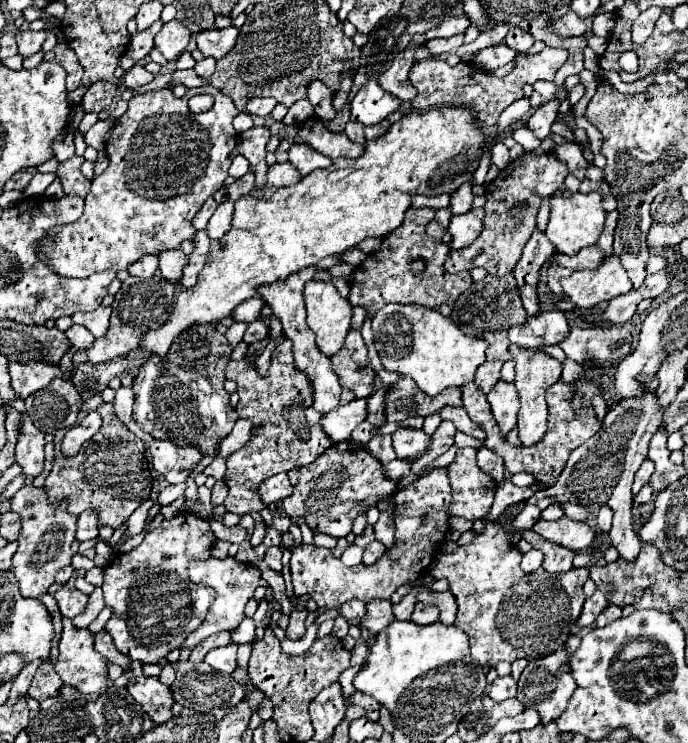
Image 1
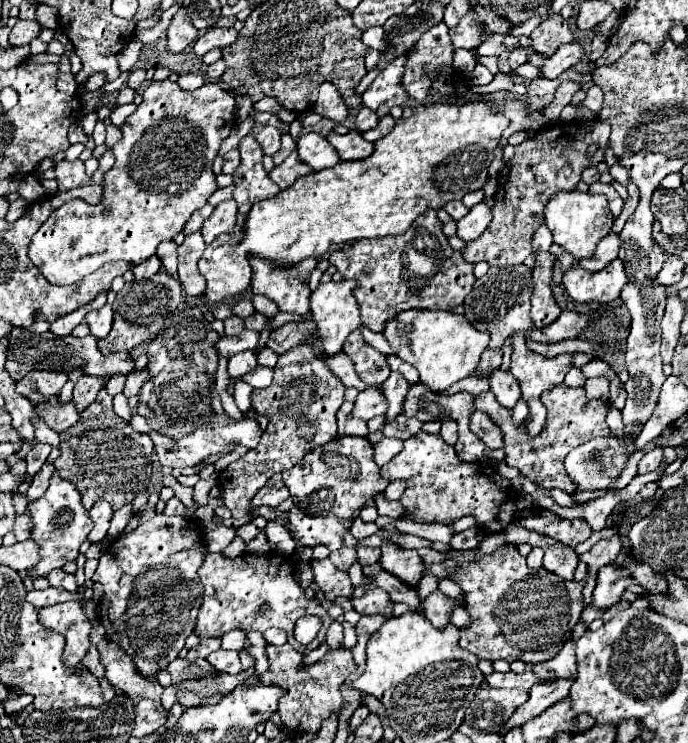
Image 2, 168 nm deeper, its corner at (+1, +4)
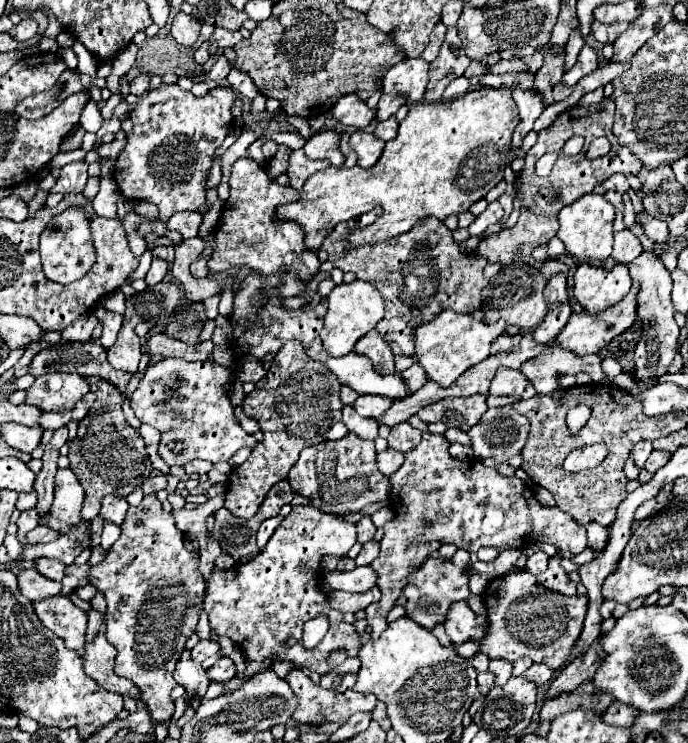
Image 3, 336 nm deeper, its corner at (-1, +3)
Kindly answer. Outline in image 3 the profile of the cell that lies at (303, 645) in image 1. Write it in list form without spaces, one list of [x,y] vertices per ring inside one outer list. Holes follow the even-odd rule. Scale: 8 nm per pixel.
[[[187,648],[181,654],[173,676],[175,676],[175,682],[185,688],[187,696],[199,696],[199,698],[203,698],[207,688],[209,688],[209,684],[211,684],[211,680],[207,678],[205,670],[201,668],[201,664],[191,660]]]

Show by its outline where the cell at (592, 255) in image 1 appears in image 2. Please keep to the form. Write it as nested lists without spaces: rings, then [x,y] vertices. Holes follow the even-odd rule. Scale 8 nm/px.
[[[609,233],[607,237],[603,237],[599,243],[597,243],[597,249],[593,253],[593,257],[589,259],[581,259],[579,265],[587,271],[599,271],[603,269],[607,263],[611,263],[613,259],[617,259],[617,251],[619,251],[619,235],[613,235]]]

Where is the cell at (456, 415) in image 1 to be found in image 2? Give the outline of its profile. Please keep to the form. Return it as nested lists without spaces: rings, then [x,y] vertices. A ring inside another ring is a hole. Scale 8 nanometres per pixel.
[[[475,411],[471,415],[469,421],[469,429],[491,449],[499,449],[503,447],[503,435],[501,431],[495,427],[495,423],[491,423],[491,419],[487,419],[487,415],[483,415],[481,411]]]

